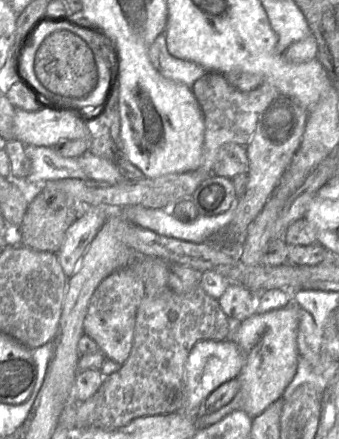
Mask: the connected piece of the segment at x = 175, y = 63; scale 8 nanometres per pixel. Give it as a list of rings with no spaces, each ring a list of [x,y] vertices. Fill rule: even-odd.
[[[166,33],[160,34],[148,50],[153,67],[165,78],[182,83],[189,88],[208,71],[202,66],[172,56],[166,43]]]

